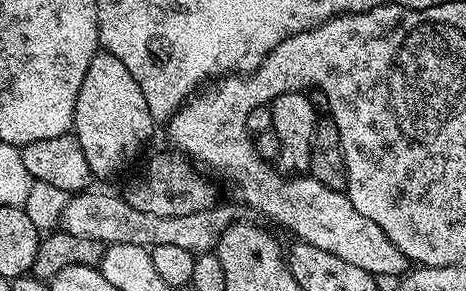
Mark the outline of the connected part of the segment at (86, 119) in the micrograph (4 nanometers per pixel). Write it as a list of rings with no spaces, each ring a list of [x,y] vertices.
[[[98,52],[86,70],[75,105],[73,133],[82,146],[95,179],[108,178],[122,171],[151,136],[156,119],[147,107],[142,88],[126,66],[107,52]]]

